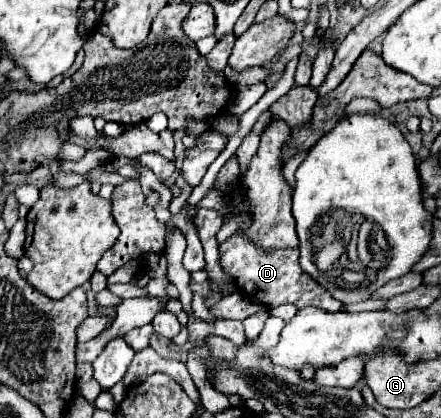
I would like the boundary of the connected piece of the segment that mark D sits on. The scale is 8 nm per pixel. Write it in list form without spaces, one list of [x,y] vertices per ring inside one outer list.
[[[230,236],[220,244],[220,264],[234,278],[238,290],[246,294],[252,302],[258,302],[266,308],[280,306],[286,302],[302,306],[316,306],[328,312],[342,310],[342,304],[334,300],[318,282],[314,282],[298,264],[298,250],[256,250],[254,244],[246,238]]]

